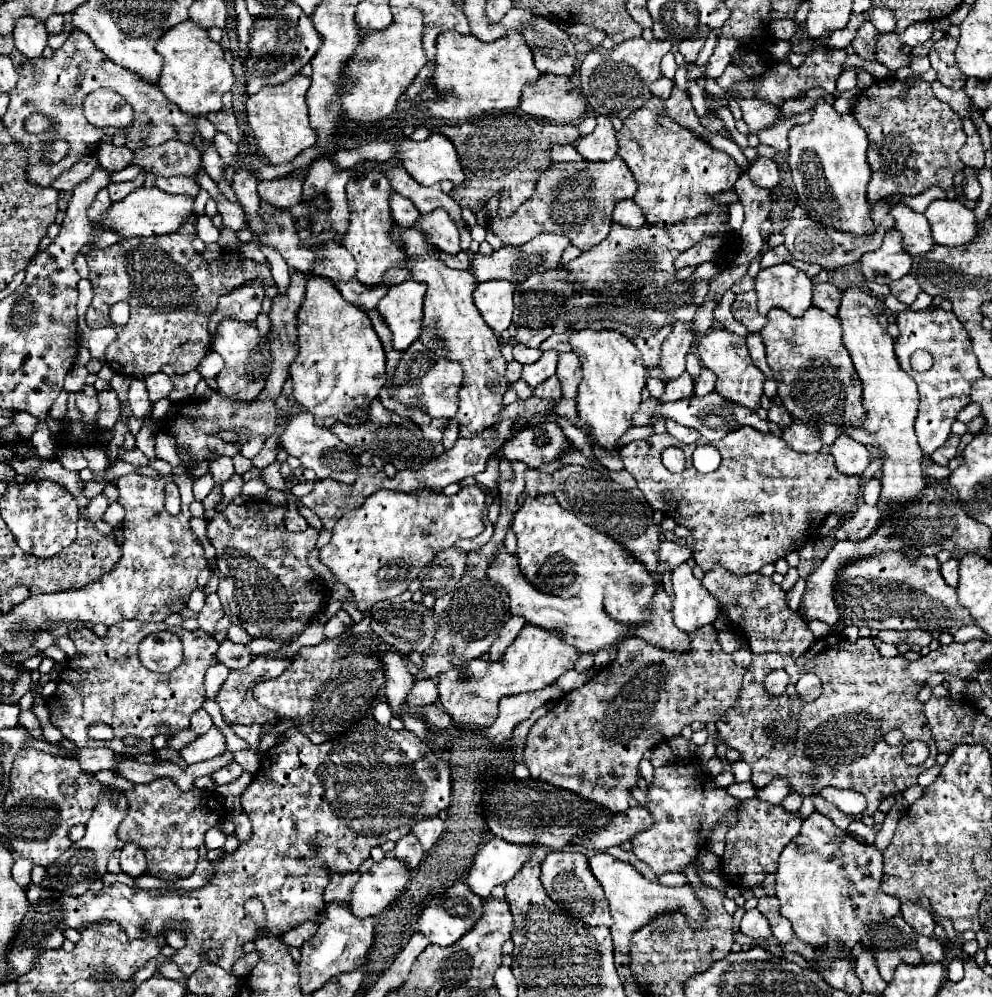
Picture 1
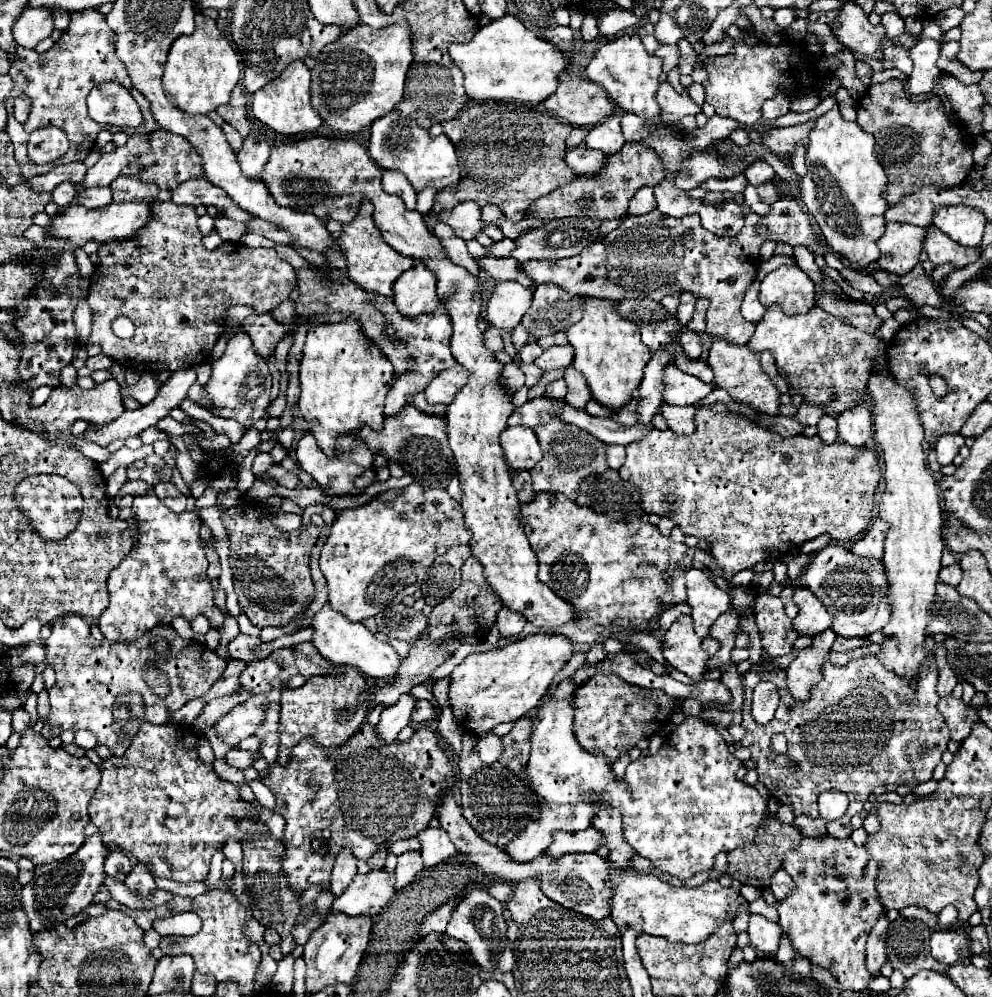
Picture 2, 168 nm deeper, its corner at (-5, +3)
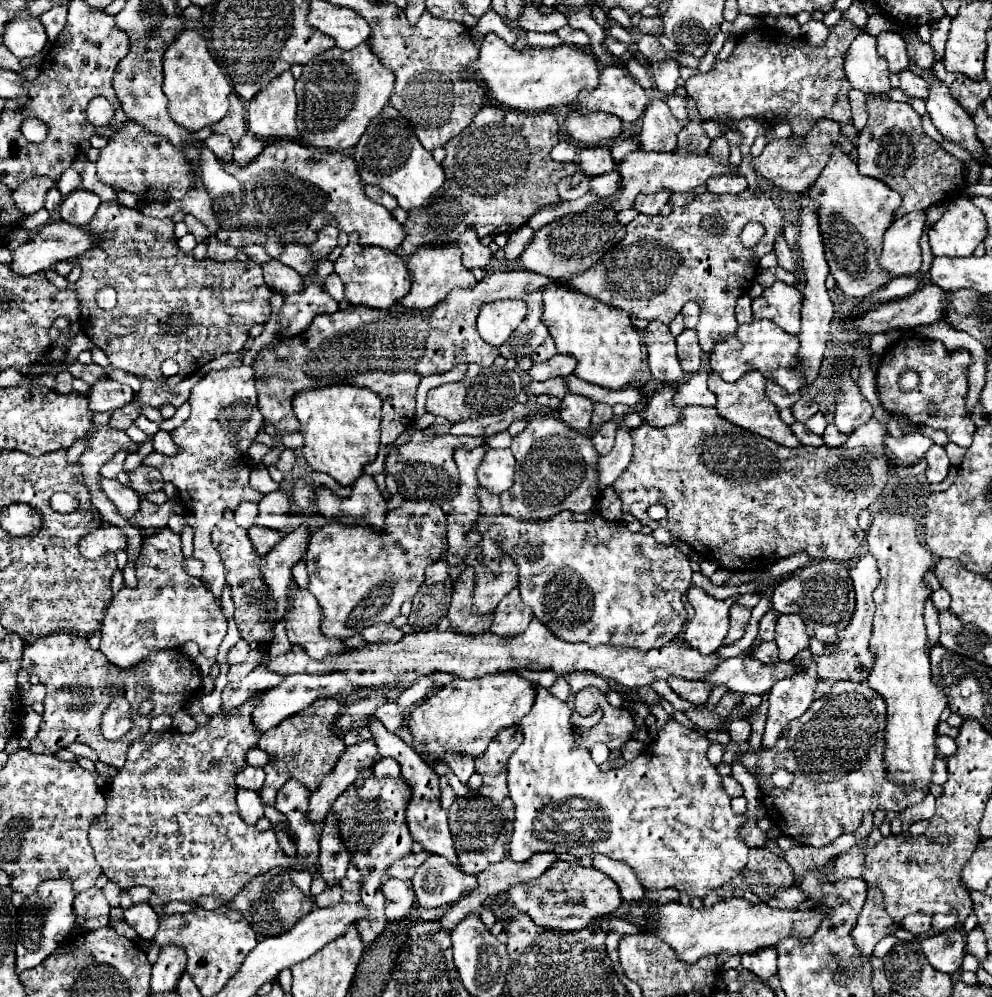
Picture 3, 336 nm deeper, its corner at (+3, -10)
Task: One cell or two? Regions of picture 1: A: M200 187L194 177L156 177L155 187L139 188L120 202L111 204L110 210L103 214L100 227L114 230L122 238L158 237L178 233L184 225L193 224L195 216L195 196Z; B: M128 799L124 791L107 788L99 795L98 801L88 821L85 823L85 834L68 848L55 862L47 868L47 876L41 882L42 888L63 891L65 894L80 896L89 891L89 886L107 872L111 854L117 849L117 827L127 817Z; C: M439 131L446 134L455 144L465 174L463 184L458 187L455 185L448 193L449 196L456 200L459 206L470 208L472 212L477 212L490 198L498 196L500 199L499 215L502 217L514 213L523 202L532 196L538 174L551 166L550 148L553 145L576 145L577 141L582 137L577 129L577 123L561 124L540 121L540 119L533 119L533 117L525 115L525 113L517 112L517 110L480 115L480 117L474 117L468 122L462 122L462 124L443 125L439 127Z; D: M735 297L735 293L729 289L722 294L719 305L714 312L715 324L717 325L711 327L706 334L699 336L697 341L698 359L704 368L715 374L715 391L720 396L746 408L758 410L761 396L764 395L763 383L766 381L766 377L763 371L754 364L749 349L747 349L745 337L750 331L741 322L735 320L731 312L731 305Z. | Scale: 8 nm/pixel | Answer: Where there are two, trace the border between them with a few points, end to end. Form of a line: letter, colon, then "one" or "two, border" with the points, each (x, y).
A: two, border (155, 187), (173, 194), (188, 194), (194, 197)
B: one
C: one
D: two, border (717, 325), (731, 331), (744, 337)

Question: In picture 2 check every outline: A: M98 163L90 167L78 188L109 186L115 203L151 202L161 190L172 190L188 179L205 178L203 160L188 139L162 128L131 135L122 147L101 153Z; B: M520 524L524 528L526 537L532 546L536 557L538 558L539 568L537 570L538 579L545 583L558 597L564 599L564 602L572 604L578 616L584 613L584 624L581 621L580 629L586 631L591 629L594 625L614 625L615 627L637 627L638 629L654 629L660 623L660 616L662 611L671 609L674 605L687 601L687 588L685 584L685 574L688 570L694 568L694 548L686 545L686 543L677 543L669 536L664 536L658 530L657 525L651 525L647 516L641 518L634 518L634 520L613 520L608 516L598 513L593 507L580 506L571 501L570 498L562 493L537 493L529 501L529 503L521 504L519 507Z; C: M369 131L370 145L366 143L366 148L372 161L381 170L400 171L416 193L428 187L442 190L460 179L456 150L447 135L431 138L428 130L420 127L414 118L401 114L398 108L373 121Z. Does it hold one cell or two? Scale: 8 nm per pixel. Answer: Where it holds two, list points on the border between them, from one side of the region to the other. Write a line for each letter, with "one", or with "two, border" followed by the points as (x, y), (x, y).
A: two, border (109, 186), (117, 177), (126, 175), (139, 178), (145, 182), (152, 182), (161, 189)
B: one
C: one

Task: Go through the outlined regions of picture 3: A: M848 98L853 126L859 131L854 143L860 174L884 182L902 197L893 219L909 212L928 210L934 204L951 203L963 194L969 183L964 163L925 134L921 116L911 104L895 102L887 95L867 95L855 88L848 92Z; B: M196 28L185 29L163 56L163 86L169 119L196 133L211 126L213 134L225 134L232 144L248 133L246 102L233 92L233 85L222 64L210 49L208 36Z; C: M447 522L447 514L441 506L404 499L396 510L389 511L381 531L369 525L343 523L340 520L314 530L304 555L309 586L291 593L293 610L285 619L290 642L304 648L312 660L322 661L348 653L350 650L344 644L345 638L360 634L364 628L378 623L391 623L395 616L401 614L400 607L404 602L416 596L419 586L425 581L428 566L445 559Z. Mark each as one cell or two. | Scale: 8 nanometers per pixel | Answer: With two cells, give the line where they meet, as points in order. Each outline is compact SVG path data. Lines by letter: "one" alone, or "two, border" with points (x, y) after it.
A: two, border (867, 95), (865, 97), (867, 120), (864, 126), (858, 130)
B: two, border (232, 91), (228, 96), (227, 111), (211, 127)
C: two, border (306, 589), (320, 606), (320, 630), (325, 635), (343, 639)

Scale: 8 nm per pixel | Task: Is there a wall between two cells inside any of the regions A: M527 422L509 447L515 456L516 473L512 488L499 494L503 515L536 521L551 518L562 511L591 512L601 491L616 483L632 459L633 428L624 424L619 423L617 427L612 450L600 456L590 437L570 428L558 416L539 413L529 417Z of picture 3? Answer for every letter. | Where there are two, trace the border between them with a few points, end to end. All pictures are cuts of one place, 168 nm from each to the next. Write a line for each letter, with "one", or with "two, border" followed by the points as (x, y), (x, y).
A: two, border (600, 456), (597, 461), (596, 478), (598, 480), (598, 487), (601, 490)

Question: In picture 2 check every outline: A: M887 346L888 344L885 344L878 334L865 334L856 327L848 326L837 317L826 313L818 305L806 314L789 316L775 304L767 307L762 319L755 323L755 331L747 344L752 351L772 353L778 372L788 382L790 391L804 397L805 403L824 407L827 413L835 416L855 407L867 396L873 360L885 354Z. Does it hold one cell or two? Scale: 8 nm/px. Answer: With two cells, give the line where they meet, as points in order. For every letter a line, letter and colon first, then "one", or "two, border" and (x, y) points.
A: one

